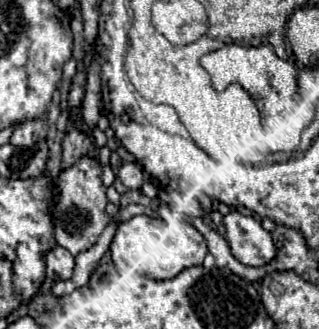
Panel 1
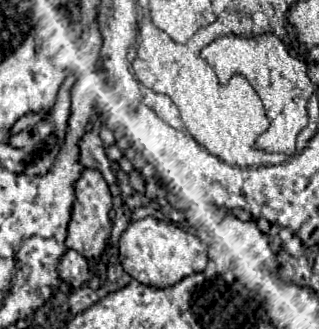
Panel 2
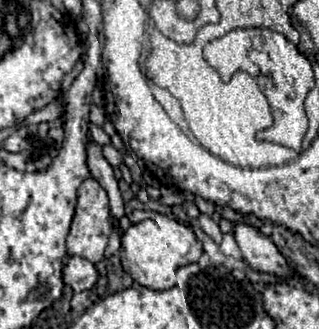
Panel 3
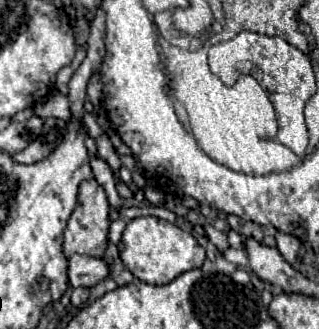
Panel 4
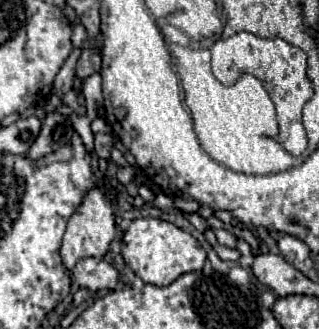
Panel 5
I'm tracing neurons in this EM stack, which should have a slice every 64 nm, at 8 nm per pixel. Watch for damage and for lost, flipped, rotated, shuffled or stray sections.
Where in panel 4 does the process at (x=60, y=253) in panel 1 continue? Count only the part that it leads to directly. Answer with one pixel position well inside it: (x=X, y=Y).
(x=83, y=272)

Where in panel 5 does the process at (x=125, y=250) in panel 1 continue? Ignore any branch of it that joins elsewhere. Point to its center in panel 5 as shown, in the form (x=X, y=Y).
(x=157, y=251)

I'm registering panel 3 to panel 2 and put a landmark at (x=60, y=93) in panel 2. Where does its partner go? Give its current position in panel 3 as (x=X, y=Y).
(x=59, y=95)

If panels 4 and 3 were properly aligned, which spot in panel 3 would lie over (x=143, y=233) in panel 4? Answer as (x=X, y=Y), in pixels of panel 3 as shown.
(x=145, y=239)

